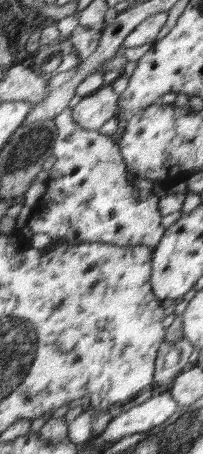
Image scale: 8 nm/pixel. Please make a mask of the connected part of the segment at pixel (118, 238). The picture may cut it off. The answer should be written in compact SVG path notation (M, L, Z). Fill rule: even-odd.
M70 108L60 112L54 122L56 139L52 155L56 161L49 170L46 191L29 221L32 233L46 233L52 239L71 246L102 242L134 247L152 235L158 237L156 243L163 239L165 233L160 225L163 214L154 211L154 207L134 207L142 201L141 191L134 191L126 183L127 164L122 161L122 151L118 151L110 135L84 129L75 121Z

